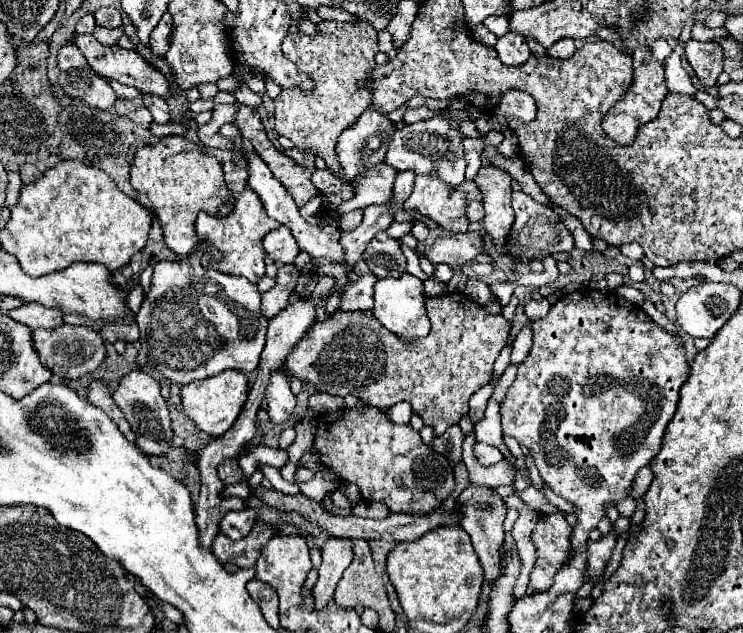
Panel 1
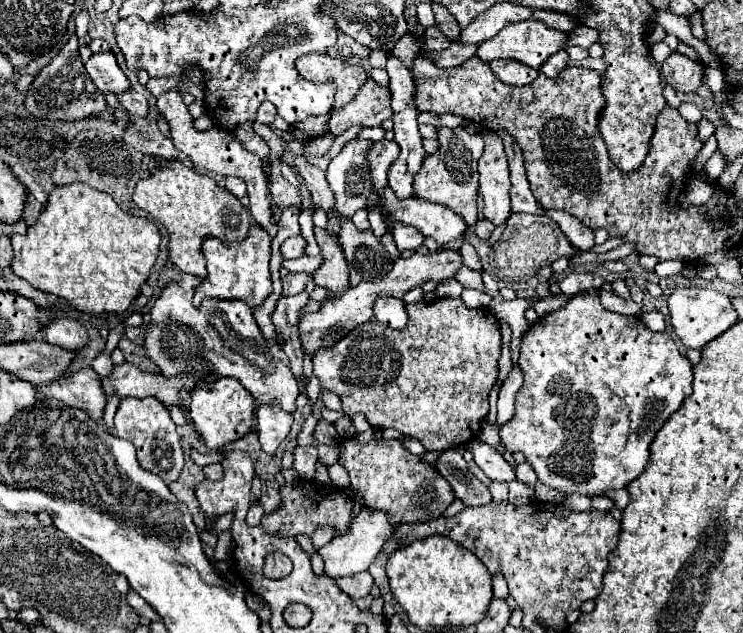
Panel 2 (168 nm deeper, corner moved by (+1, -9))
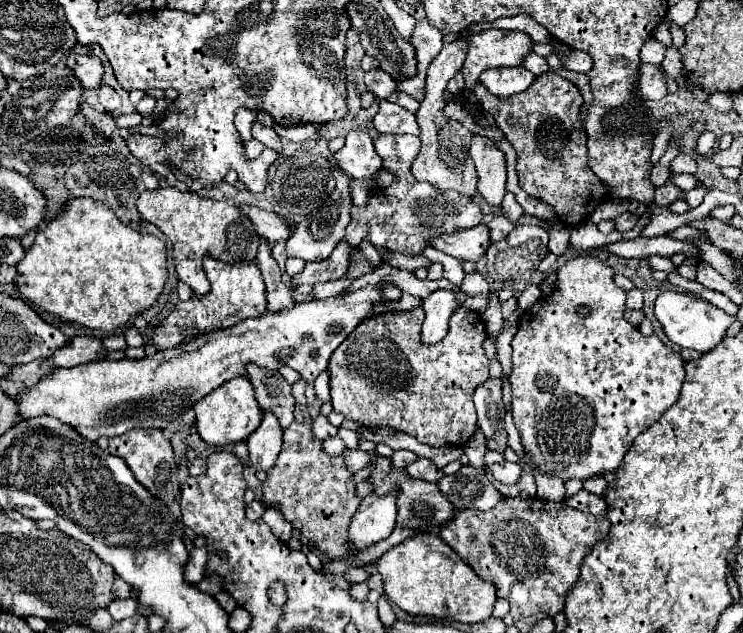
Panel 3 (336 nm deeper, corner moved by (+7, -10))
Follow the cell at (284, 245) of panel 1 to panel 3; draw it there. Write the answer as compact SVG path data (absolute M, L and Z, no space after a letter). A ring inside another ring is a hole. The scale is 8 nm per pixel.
M334 162L332 176L336 178L336 190L328 196L328 200L324 202L324 206L318 212L304 216L304 220L298 224L296 232L286 240L286 254L288 256L296 256L296 258L302 258L306 262L322 260L322 258L328 258L330 252L336 248L336 244L344 238L344 230L350 222L350 208L354 206L352 194L350 194L352 178L348 178L344 174L344 170L340 170L340 166L336 166L336 162Z

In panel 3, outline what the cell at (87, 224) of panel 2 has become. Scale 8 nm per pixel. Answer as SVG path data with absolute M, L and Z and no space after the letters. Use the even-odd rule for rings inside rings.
M72 198L64 204L64 210L46 224L44 230L40 228L36 232L34 244L26 250L26 256L18 262L16 270L18 276L14 284L22 296L36 306L60 316L66 322L114 332L150 308L162 292L168 276L166 244L152 234L142 234L124 226L108 206L92 198Z

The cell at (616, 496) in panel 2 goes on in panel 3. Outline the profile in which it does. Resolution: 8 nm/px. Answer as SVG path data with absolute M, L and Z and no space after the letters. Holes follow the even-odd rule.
M598 476L598 478L590 478L590 480L584 482L584 490L590 492L590 494L596 494L596 496L606 494L606 486L608 486L608 482L606 482L602 476Z

